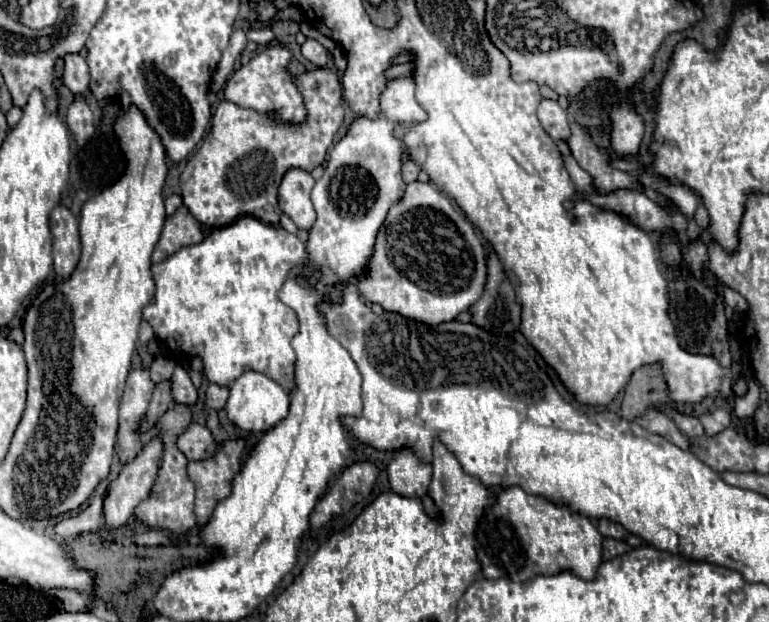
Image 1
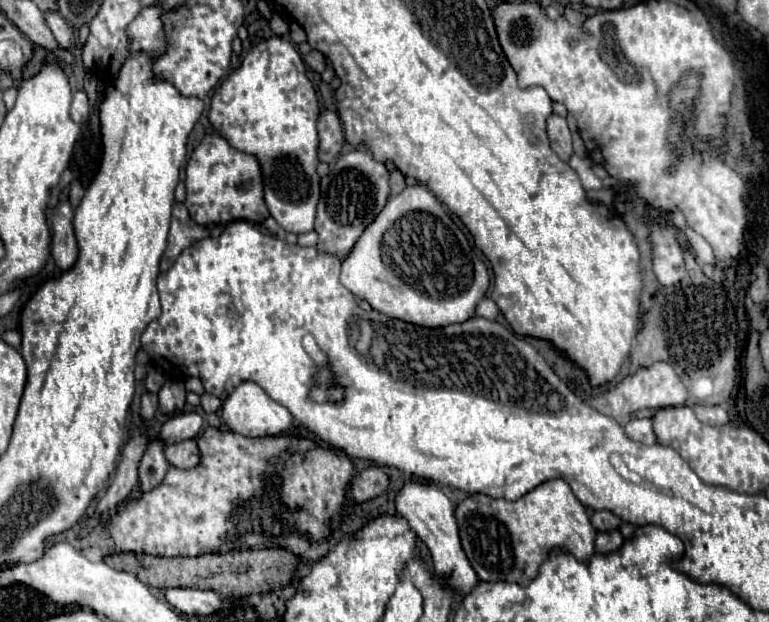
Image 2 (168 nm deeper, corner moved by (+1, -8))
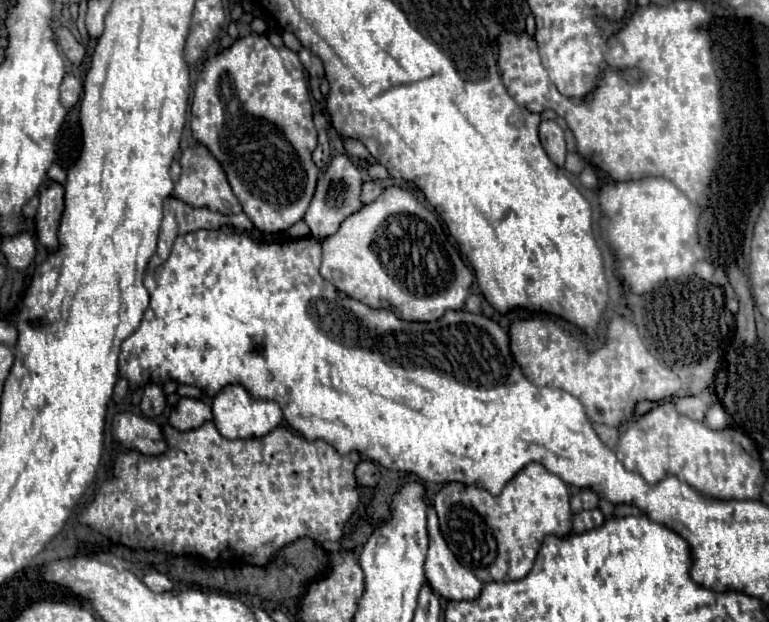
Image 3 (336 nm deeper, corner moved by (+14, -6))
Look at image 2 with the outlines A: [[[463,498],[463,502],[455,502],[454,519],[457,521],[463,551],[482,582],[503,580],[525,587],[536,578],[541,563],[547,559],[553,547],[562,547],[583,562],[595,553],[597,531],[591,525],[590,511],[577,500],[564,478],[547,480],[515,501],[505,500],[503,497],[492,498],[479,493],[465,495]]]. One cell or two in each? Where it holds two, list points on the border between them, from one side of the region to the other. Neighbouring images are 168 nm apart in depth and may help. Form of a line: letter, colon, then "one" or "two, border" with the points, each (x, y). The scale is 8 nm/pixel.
A: one

